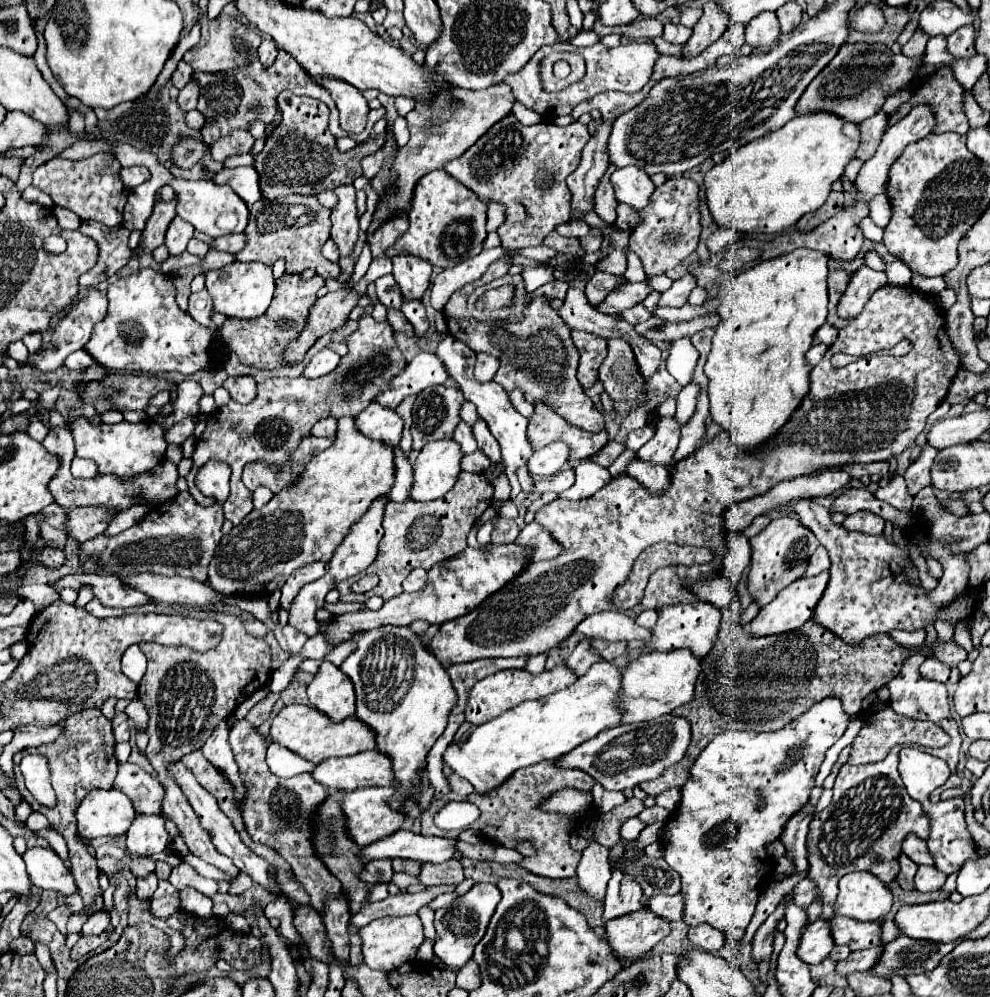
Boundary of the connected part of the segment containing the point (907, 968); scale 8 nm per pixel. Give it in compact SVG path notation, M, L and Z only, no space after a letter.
M900 935L892 943L882 947L880 959L870 969L872 975L890 979L892 975L908 977L916 973L926 973L938 965L938 961L950 953L954 945L936 945L932 941L912 939Z

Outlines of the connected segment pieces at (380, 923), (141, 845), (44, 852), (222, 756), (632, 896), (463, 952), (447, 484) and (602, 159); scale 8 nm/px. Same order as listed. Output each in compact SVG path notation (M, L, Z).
M404 915L404 917L380 917L372 921L370 925L362 927L362 955L364 963L370 965L370 969L378 969L384 973L390 973L398 969L404 963L410 963L416 959L418 947L424 943L424 927L418 917L414 915Z
M136 815L126 831L126 847L134 855L152 855L168 847L166 819L162 815Z
M30 847L26 849L22 859L34 887L54 889L62 895L72 895L76 891L72 873L64 867L64 861L52 849Z
M220 721L216 727L214 727L214 733L206 739L204 747L202 747L202 753L206 755L206 759L216 765L218 769L222 769L226 773L226 777L230 777L230 783L236 785L236 797L238 797L238 805L242 803L242 797L244 797L244 785L238 777L238 765L234 761L234 755L232 755L232 749L230 749L230 743L228 743L228 727L226 727L226 721Z
M620 865L612 867L612 879L608 881L604 899L604 921L638 909L642 905L642 899L644 893L638 881L634 881L634 877L626 873L626 869L620 869Z
M478 883L474 885L466 895L456 899L452 905L446 905L436 911L436 941L434 941L434 953L450 967L462 967L474 953L476 943L484 937L486 927L490 923L490 917L494 915L496 905L500 903L500 891L496 885Z
M438 439L430 441L418 455L414 465L414 487L410 499L432 501L446 495L462 473L460 461L464 453L458 441Z
M602 123L598 133L586 143L578 169L566 179L572 191L572 209L590 211L594 207L594 187L608 169L608 135L610 123Z

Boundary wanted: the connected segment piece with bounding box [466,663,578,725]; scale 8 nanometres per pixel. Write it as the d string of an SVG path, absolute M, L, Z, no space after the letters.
M560 663L558 667L554 667L550 671L542 671L538 675L532 675L532 673L524 671L524 669L504 669L504 671L498 671L494 675L490 675L490 677L478 681L472 687L470 699L468 699L468 707L466 707L466 721L472 723L472 725L482 725L486 721L502 715L504 711L520 705L522 701L540 699L540 697L552 695L554 691L572 685L576 679L578 679L578 675L566 663Z

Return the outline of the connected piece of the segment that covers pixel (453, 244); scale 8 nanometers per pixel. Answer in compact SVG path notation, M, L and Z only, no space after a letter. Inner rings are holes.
M436 169L418 181L414 189L408 221L410 221L408 231L396 241L388 257L408 251L412 255L430 261L436 267L446 269L482 251L482 241L486 237L486 229L484 229L486 207L478 201L478 197L468 187L464 187L460 181L450 177L444 169Z

